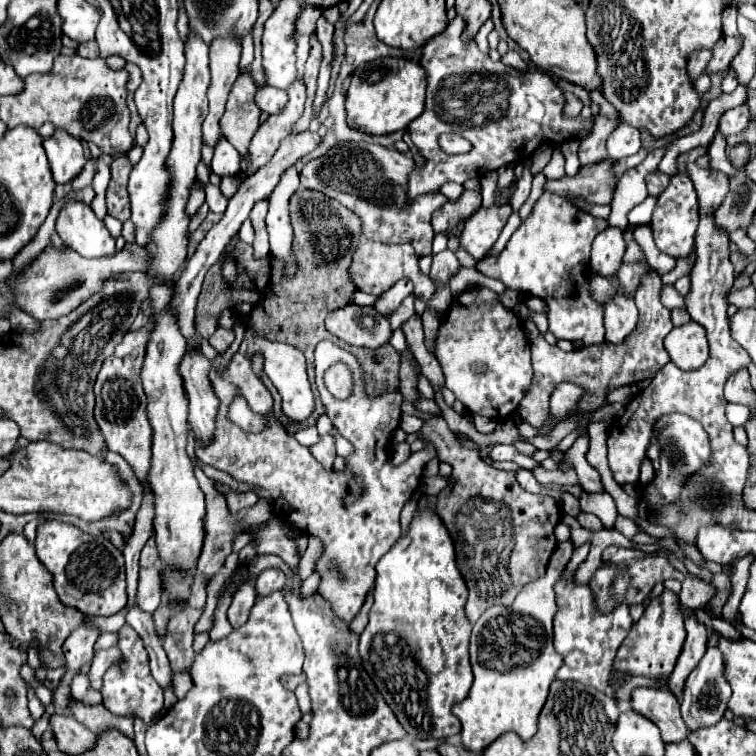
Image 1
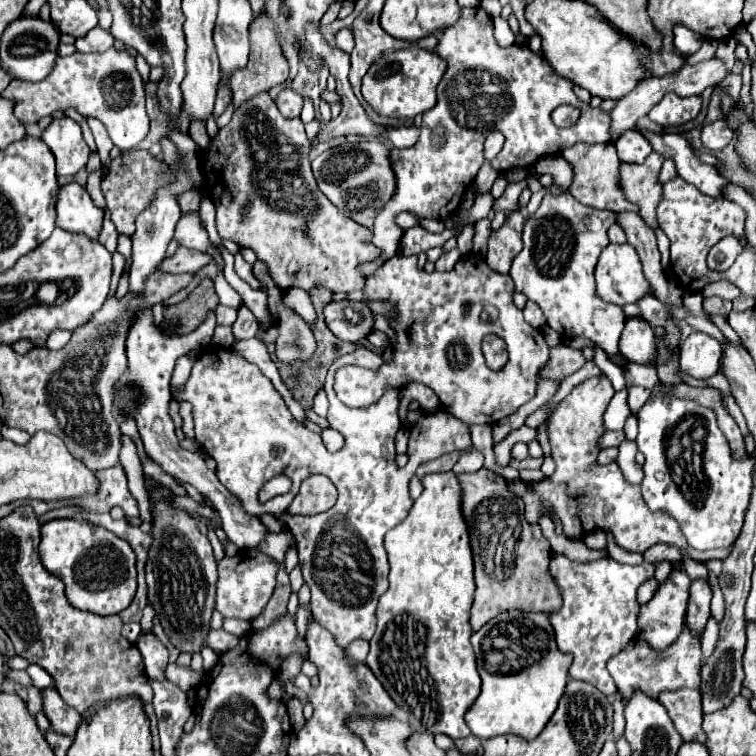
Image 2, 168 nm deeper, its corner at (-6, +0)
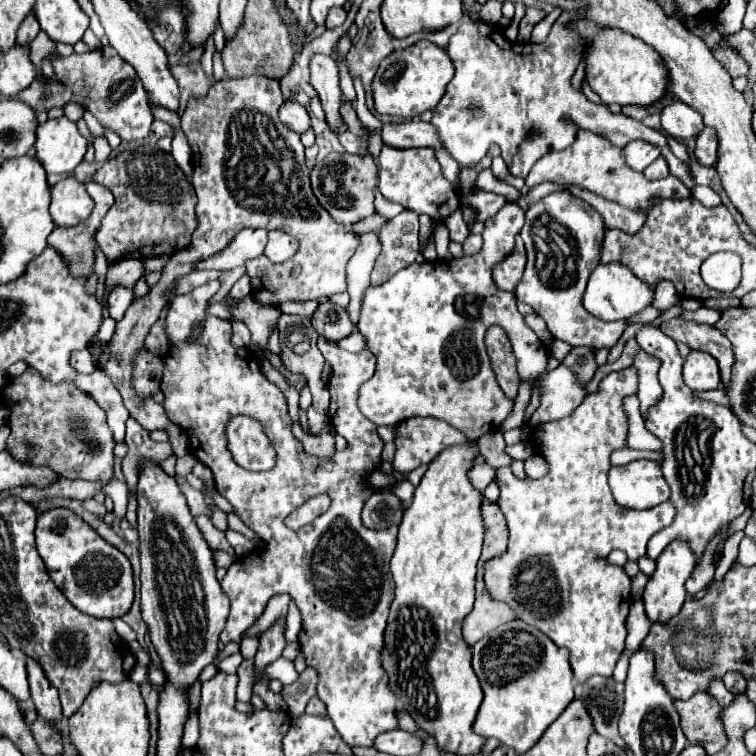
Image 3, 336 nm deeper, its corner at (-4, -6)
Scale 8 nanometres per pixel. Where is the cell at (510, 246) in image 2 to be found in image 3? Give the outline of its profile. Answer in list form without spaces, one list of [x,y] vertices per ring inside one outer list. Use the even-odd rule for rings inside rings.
[[[517,237],[515,251],[493,269],[493,281],[495,281],[495,285],[499,289],[503,289],[503,291],[515,291],[515,287],[521,281],[521,275],[525,271],[525,263],[527,263],[525,247],[523,247],[521,237]]]

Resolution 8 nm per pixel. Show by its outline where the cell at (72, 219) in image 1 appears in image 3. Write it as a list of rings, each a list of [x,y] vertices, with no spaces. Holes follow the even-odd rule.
[[[65,177],[51,187],[51,217],[59,227],[73,227],[91,215],[93,199],[75,177]]]

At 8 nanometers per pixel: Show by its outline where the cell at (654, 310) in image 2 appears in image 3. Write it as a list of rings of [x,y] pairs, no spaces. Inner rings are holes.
[[[673,319],[661,325],[661,329],[675,341],[685,343],[689,349],[705,351],[713,355],[719,363],[721,369],[721,381],[727,387],[729,385],[729,375],[731,375],[731,365],[733,365],[733,349],[729,339],[721,335],[715,327],[705,325],[705,323],[695,323],[695,321],[685,321],[685,319]]]

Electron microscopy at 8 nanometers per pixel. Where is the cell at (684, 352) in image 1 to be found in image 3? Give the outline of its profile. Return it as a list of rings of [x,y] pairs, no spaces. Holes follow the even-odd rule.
[[[691,351],[683,365],[683,379],[691,391],[717,389],[721,383],[717,361],[703,351]]]

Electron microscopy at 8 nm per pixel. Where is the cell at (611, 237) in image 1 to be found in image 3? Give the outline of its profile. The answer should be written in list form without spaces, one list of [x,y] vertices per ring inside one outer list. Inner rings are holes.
[[[607,263],[607,265],[597,265],[597,269],[591,273],[583,295],[583,305],[597,319],[617,321],[617,319],[629,319],[631,315],[649,307],[653,295],[655,293],[649,289],[649,285],[639,281],[627,267],[623,267],[621,263]]]

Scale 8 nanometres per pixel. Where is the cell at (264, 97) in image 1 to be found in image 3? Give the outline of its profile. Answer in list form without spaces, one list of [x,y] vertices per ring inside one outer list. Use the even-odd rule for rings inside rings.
[[[285,101],[283,107],[279,109],[279,117],[281,117],[281,123],[285,123],[295,133],[305,133],[311,127],[307,109],[297,101]]]

